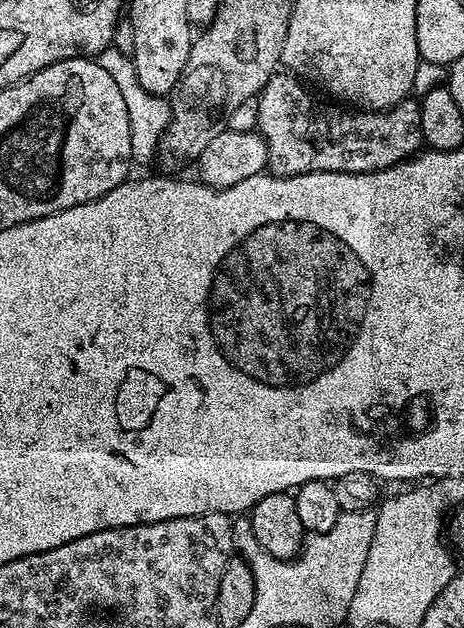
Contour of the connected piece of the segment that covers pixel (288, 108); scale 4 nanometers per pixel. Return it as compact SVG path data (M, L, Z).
M277 72L267 81L265 88L259 91L254 103L254 125L267 145L267 170L279 178L313 172L368 174L389 168L406 158L414 158L424 149L418 101L399 102L382 112L348 112L342 105L326 106L325 103L318 102L306 88L308 89L296 75L290 72Z

